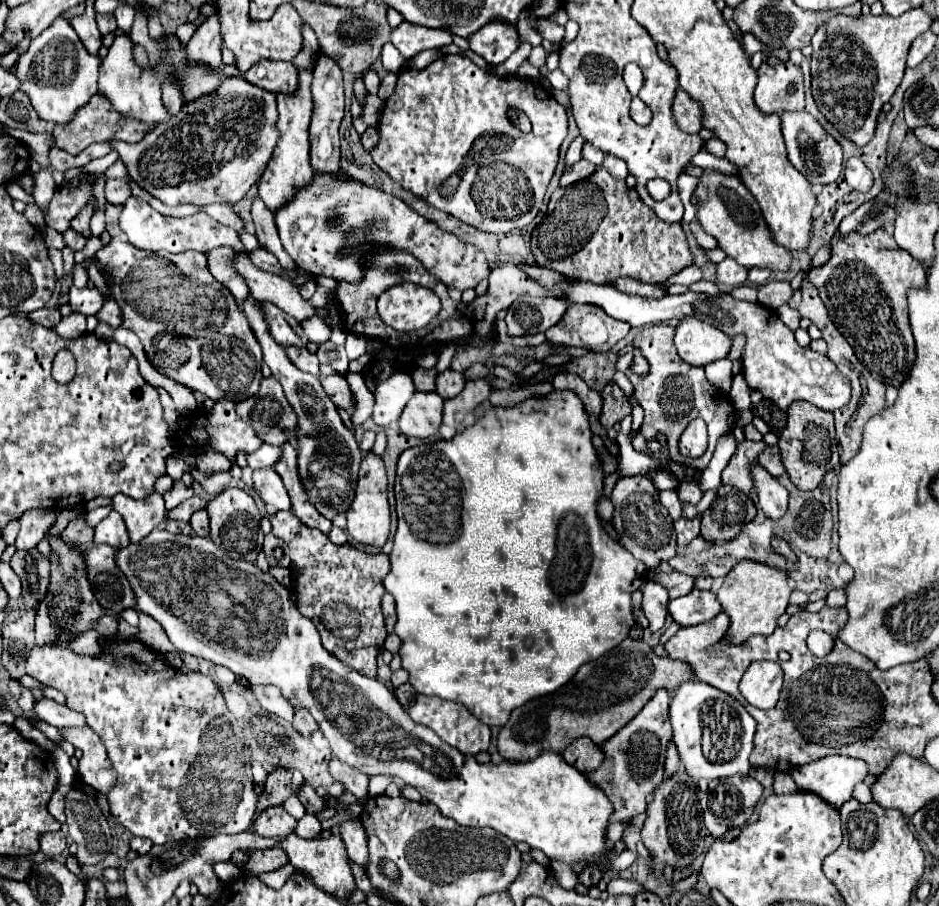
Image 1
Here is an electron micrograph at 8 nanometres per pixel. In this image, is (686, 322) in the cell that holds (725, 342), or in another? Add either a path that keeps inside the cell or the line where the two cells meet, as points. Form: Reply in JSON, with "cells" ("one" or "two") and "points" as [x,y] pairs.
{"cells":"one","points":[[707,336]]}

